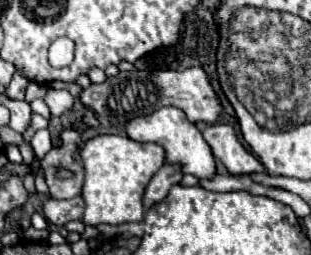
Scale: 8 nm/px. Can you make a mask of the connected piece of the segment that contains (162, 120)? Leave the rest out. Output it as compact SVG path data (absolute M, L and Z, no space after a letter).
M165 106L165 108L159 108L157 112L153 112L151 116L141 116L139 120L131 120L131 124L127 124L125 130L127 130L127 136L131 140L159 144L165 150L165 162L179 164L183 174L191 174L191 176L203 180L203 178L213 178L217 172L217 162L211 156L211 148L203 140L201 132L175 106Z

